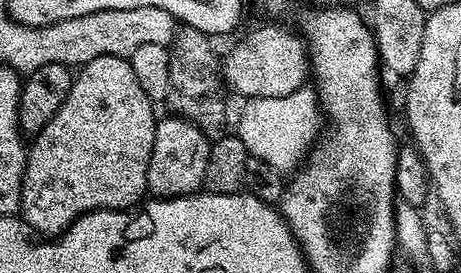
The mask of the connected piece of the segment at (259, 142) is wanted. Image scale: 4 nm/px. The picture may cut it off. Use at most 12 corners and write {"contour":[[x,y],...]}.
{"contour":[[315,90],[252,97],[236,135],[283,175],[320,137]]}

